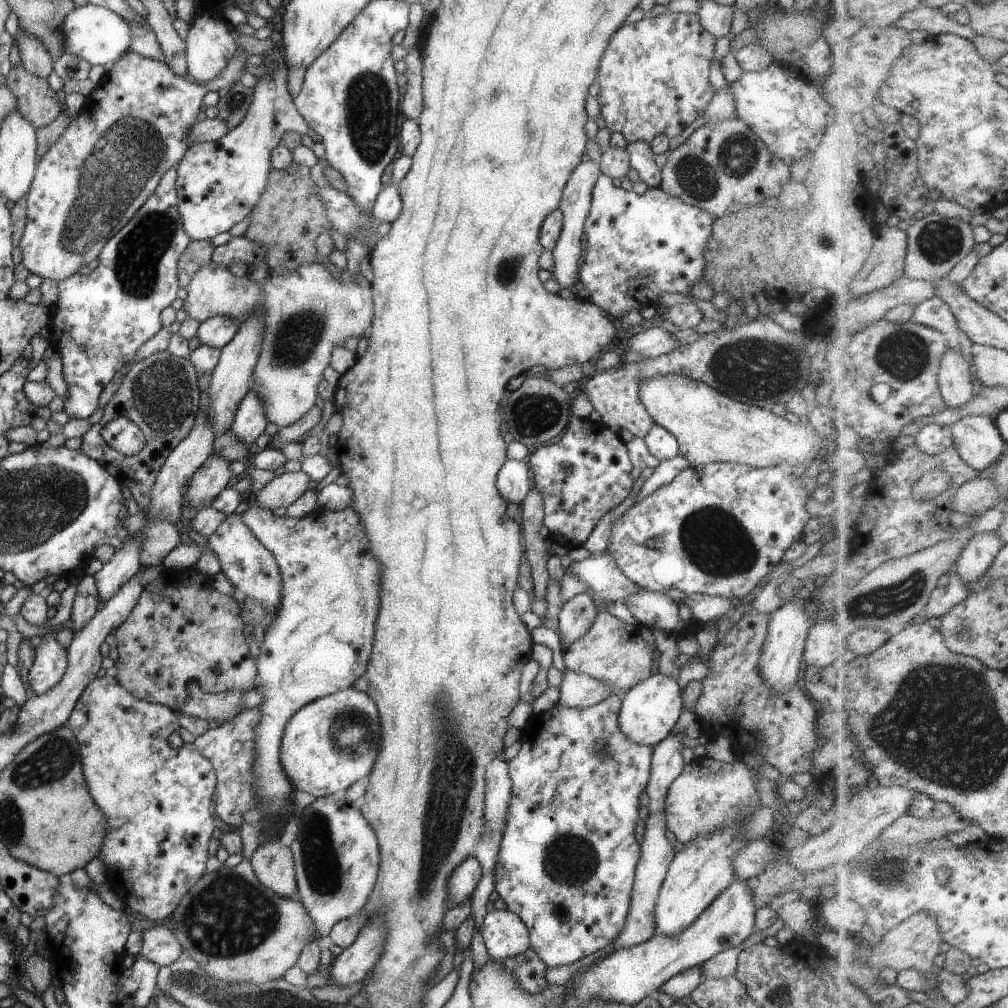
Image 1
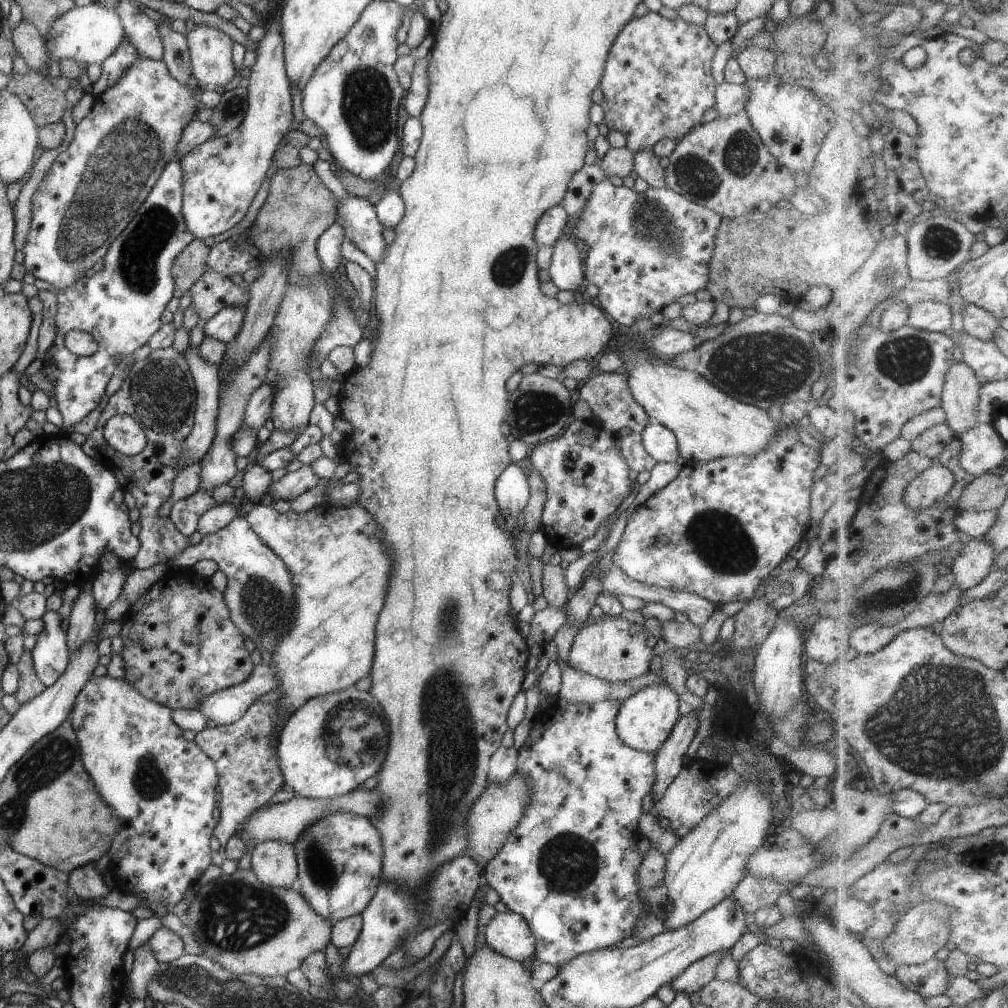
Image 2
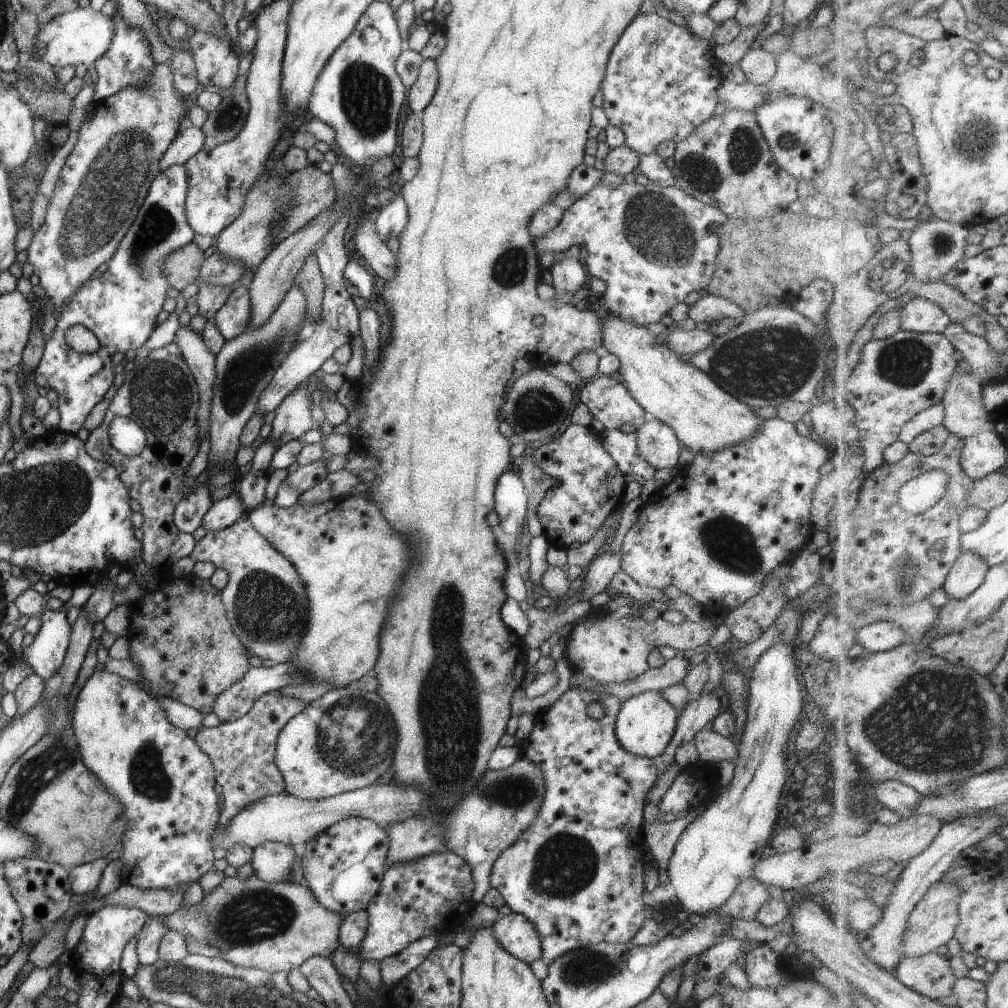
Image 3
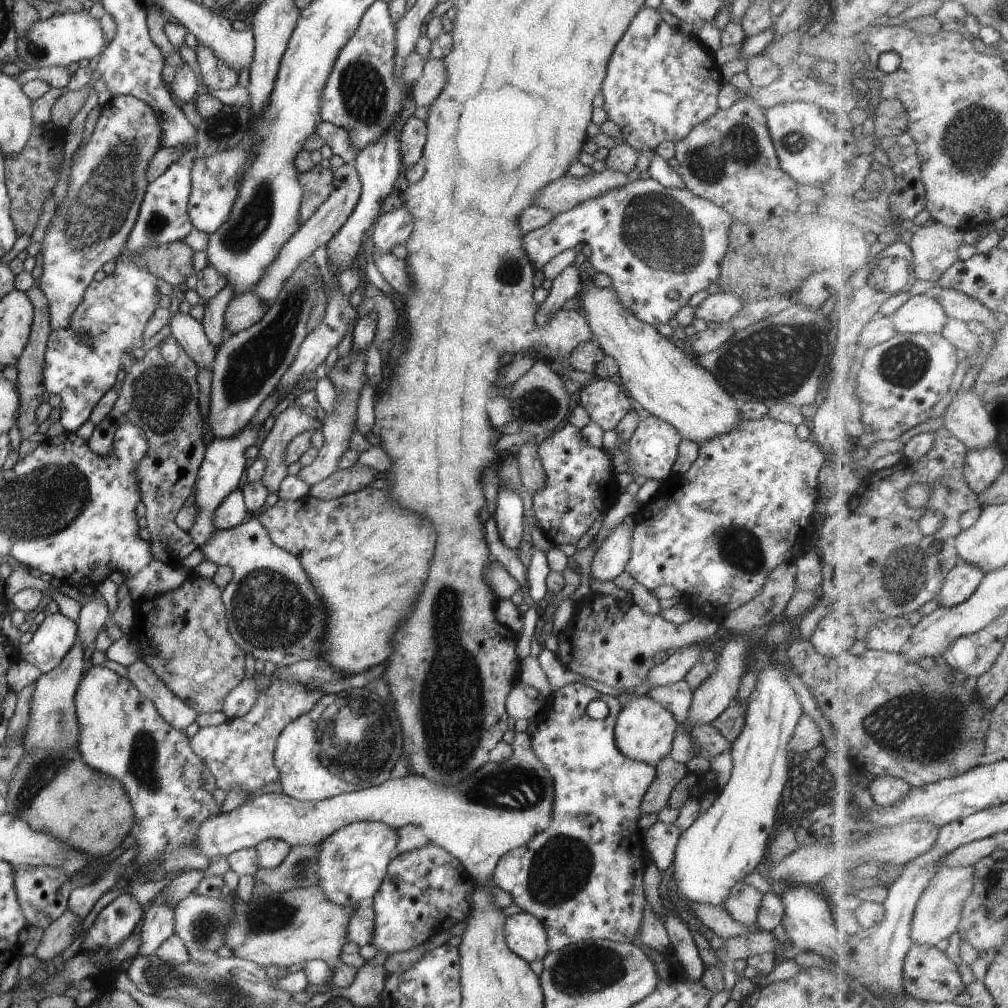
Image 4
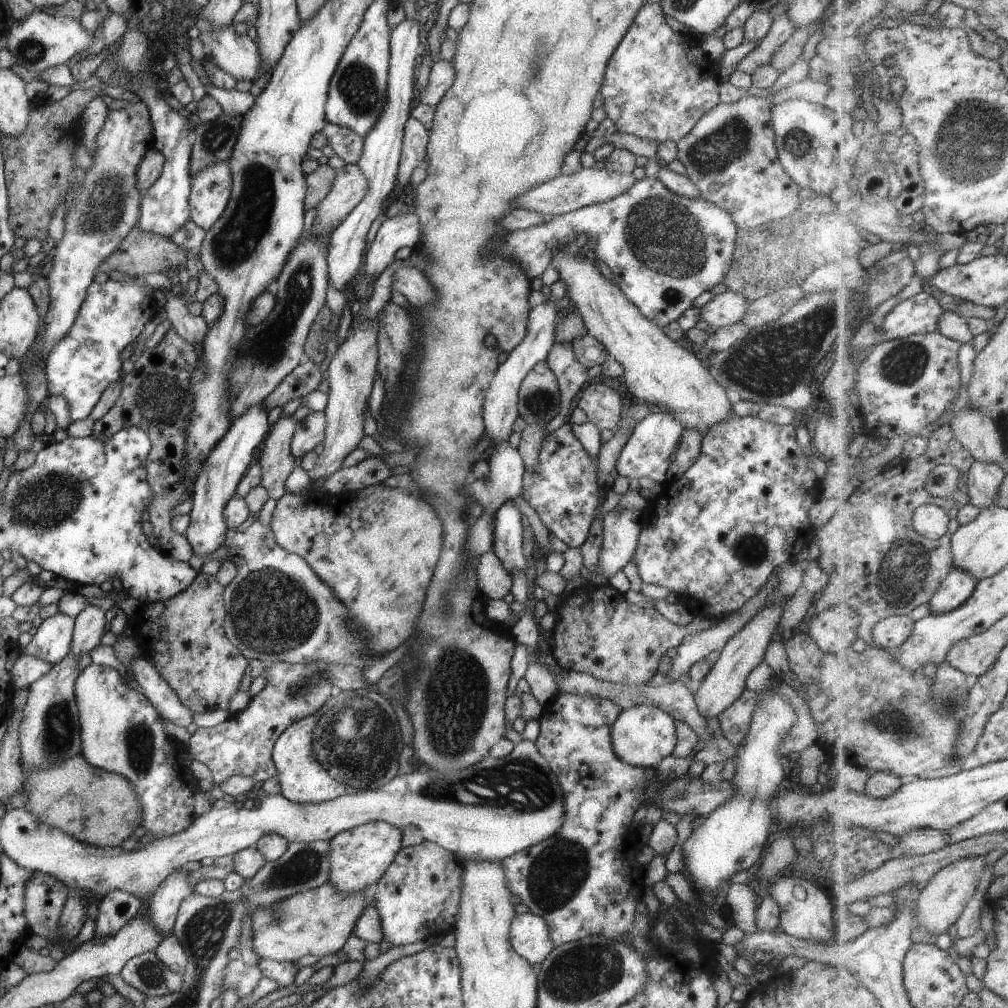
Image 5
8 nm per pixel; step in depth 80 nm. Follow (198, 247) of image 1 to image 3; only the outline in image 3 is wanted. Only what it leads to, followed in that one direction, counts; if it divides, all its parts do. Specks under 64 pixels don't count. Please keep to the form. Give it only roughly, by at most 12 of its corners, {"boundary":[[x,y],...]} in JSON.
{"boundary":[[189,242],[160,264],[169,287],[195,282],[202,251]]}

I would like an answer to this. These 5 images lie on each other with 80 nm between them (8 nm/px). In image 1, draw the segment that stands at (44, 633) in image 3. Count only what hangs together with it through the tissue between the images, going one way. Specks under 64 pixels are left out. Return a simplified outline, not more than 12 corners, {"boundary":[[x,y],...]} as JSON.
{"boundary":[[55,634],[34,648],[28,684],[38,695],[65,672],[66,649]]}

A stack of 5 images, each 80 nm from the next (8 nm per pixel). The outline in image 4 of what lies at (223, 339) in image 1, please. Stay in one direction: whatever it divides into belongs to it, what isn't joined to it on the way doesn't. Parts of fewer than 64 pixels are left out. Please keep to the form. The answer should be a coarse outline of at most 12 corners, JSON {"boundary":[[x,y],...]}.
{"boundary":[[251,291],[231,297],[224,312],[229,336],[250,327],[268,306]]}

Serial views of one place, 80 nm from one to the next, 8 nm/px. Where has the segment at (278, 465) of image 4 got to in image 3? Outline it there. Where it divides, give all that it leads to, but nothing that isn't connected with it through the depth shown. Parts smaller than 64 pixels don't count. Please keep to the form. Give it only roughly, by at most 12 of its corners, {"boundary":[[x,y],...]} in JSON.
{"boundary":[[305,383],[274,408],[267,440],[276,450],[308,430],[309,415]]}

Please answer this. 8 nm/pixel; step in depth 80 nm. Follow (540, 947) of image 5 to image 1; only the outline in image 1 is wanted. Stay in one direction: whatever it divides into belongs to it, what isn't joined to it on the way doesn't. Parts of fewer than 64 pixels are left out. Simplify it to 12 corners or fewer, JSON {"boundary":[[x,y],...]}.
{"boundary":[[507,909],[486,912],[480,932],[489,959],[530,947],[524,922]]}

